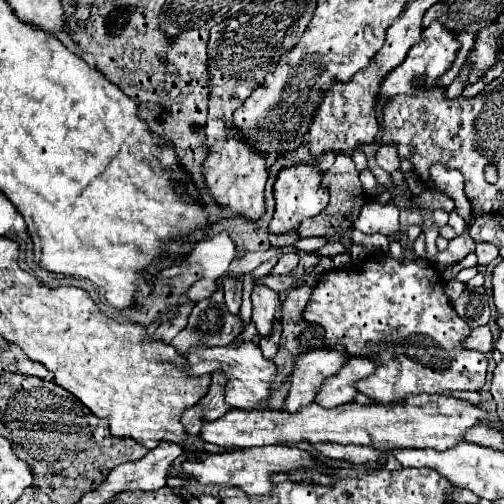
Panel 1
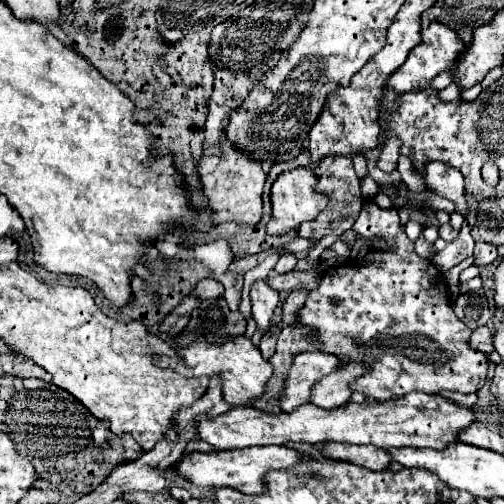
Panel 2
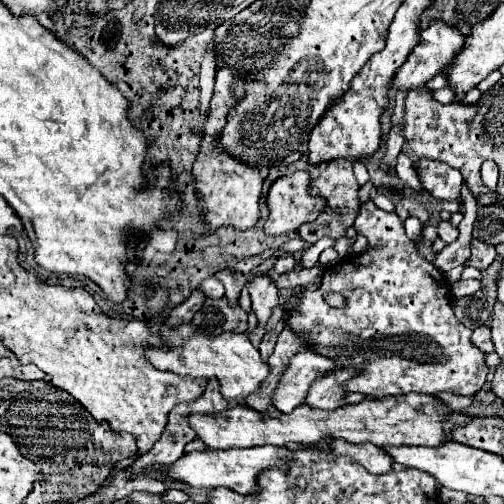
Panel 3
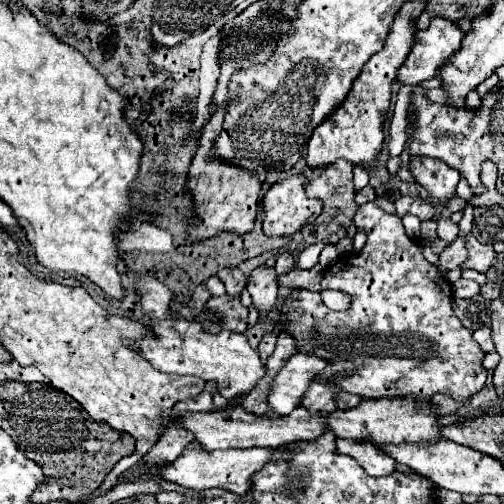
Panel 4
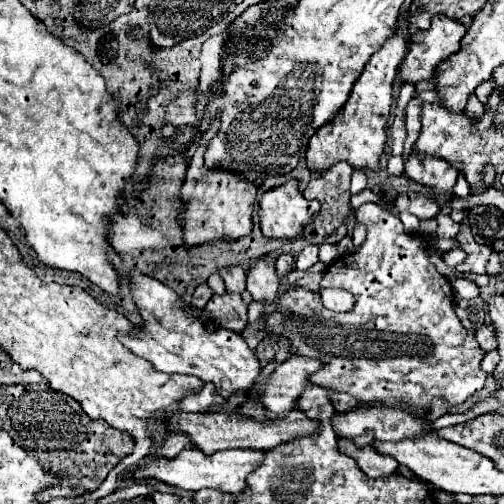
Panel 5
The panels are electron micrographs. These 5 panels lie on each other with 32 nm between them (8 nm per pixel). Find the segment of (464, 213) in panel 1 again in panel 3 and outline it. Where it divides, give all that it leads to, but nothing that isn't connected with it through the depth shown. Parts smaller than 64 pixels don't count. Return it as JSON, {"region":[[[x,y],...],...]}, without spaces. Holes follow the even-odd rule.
{"region":[[[418,160],[414,164],[414,170],[422,182],[422,186],[438,200],[458,200],[460,198],[460,186],[462,176],[458,170],[450,168],[444,162],[438,160]]]}

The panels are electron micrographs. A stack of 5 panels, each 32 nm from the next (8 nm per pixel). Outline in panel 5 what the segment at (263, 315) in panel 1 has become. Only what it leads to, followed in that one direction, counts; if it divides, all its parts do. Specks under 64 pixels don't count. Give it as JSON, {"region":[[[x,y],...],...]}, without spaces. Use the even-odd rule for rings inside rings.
{"region":[[[260,258],[256,260],[250,270],[246,272],[248,276],[248,292],[254,296],[254,300],[270,300],[274,302],[278,296],[278,286],[280,286],[280,276],[276,274],[276,268],[272,260]]]}

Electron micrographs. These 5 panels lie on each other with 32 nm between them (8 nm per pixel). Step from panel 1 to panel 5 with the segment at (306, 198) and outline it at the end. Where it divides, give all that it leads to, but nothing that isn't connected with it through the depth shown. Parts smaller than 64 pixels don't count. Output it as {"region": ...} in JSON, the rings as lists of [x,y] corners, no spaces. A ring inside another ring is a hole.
{"region":[[[290,180],[262,196],[258,204],[260,230],[266,238],[292,240],[302,234],[304,226],[310,224],[318,212],[320,202],[306,200],[298,190],[298,182]]]}

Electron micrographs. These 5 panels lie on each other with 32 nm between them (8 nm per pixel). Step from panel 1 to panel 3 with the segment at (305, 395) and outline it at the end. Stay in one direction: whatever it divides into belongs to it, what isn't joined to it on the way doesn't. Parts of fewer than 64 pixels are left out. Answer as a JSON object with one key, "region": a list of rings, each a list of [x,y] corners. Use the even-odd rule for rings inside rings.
{"region":[[[298,352],[296,356],[292,356],[272,396],[274,408],[282,414],[290,414],[296,406],[304,404],[310,384],[316,378],[328,374],[332,368],[334,368],[334,360],[314,352]]]}

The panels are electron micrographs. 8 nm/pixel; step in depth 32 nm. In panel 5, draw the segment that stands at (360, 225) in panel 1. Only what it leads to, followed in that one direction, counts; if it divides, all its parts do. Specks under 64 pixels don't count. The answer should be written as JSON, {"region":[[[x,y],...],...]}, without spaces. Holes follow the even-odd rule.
{"region":[[[362,204],[358,210],[356,210],[356,220],[358,222],[364,222],[366,228],[368,228],[368,234],[366,234],[366,240],[360,244],[360,248],[356,248],[354,252],[350,254],[344,254],[340,256],[336,262],[332,262],[326,270],[326,274],[322,276],[320,280],[320,288],[344,288],[348,292],[354,294],[356,298],[356,306],[352,312],[346,312],[346,314],[336,314],[328,308],[324,308],[322,300],[320,300],[320,292],[312,292],[308,288],[288,288],[280,298],[278,298],[278,306],[272,314],[264,316],[258,324],[258,330],[262,330],[264,334],[268,334],[270,338],[286,338],[290,340],[292,344],[292,354],[298,354],[298,356],[308,356],[308,358],[316,358],[320,362],[324,362],[324,368],[320,368],[320,372],[314,372],[308,380],[316,386],[322,386],[322,388],[328,388],[328,390],[336,390],[336,392],[346,392],[350,396],[356,398],[356,406],[354,408],[370,408],[372,404],[384,404],[384,406],[398,406],[398,408],[412,408],[412,412],[430,412],[430,404],[434,398],[444,398],[448,404],[462,404],[466,398],[470,398],[474,392],[482,390],[484,388],[484,382],[486,382],[486,372],[480,370],[480,360],[484,356],[484,352],[480,350],[478,342],[476,342],[476,336],[474,336],[474,330],[466,330],[464,326],[448,326],[448,324],[460,324],[458,322],[458,316],[454,312],[454,292],[452,292],[452,284],[446,276],[442,276],[436,266],[430,262],[428,258],[428,244],[422,236],[414,236],[414,234],[408,234],[400,222],[398,216],[394,216],[392,212],[386,212],[382,210],[378,204]]]}

